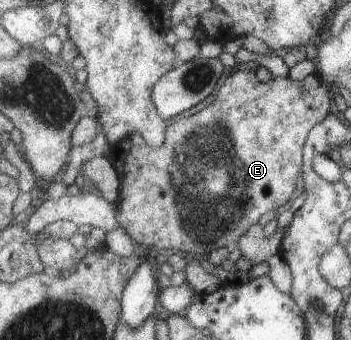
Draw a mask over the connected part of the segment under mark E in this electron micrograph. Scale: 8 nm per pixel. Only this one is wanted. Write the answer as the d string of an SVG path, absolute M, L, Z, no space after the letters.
M238 70L229 76L218 91L216 99L206 108L200 110L193 116L182 118L170 126L166 130L166 139L164 144L158 149L152 148L147 144L145 137L139 133L133 133L128 138L124 138L121 142L113 144L110 160L119 173L121 195L120 201L117 203L117 220L120 225L131 235L139 247L155 247L167 249L172 254L177 255L177 251L191 254L194 258L208 257L212 252L230 244L240 241L240 238L248 231L248 228L255 226L258 220L270 212L270 210L278 210L284 204L290 202L296 186L298 186L298 176L303 172L304 148L307 144L308 136L320 122L323 122L330 115L332 108L334 89L322 80L318 73L313 73L305 80L293 80L291 77L275 77L268 83L260 81L257 72L252 70Z

